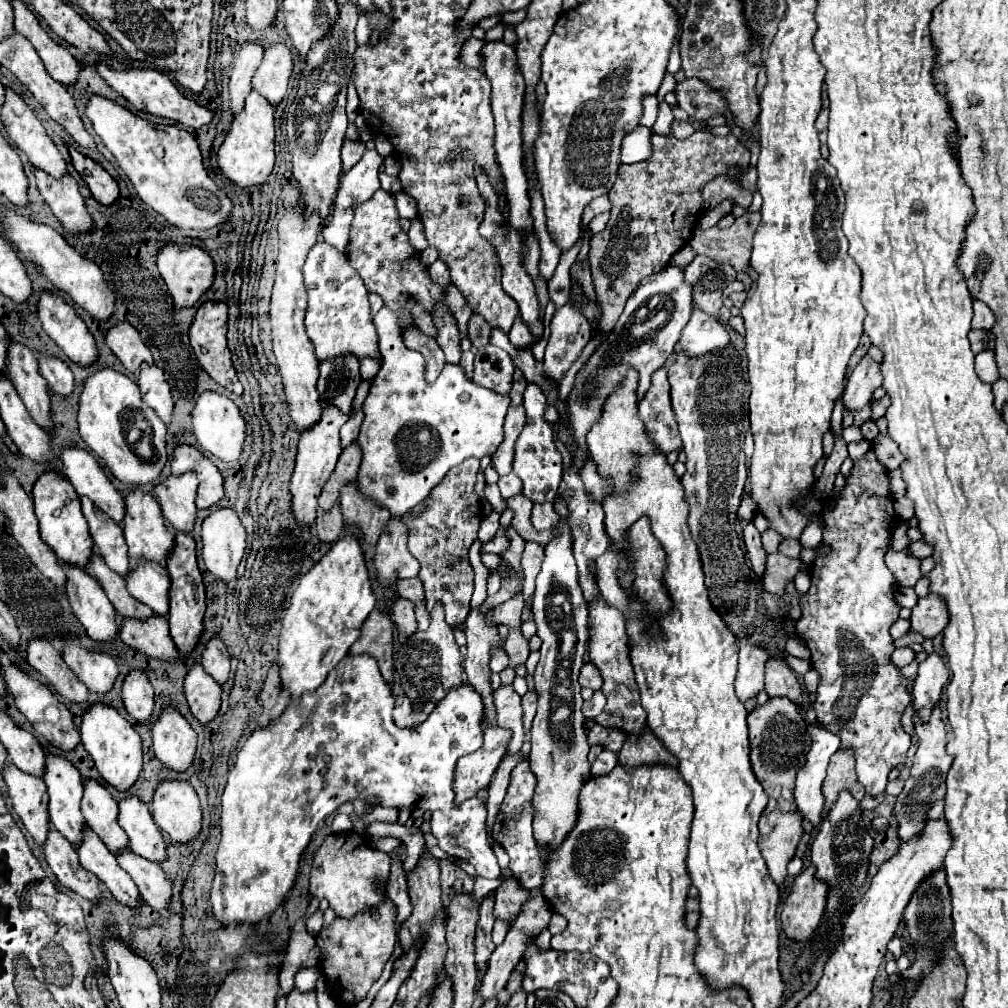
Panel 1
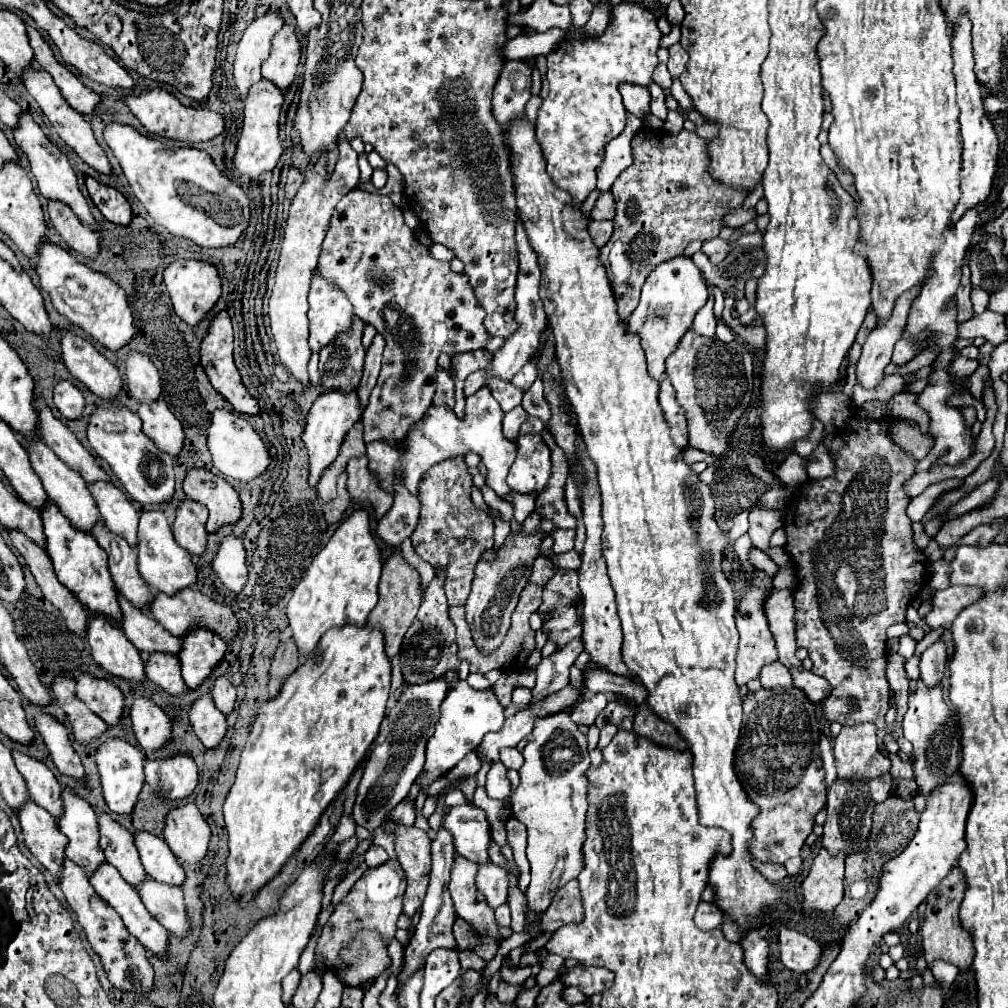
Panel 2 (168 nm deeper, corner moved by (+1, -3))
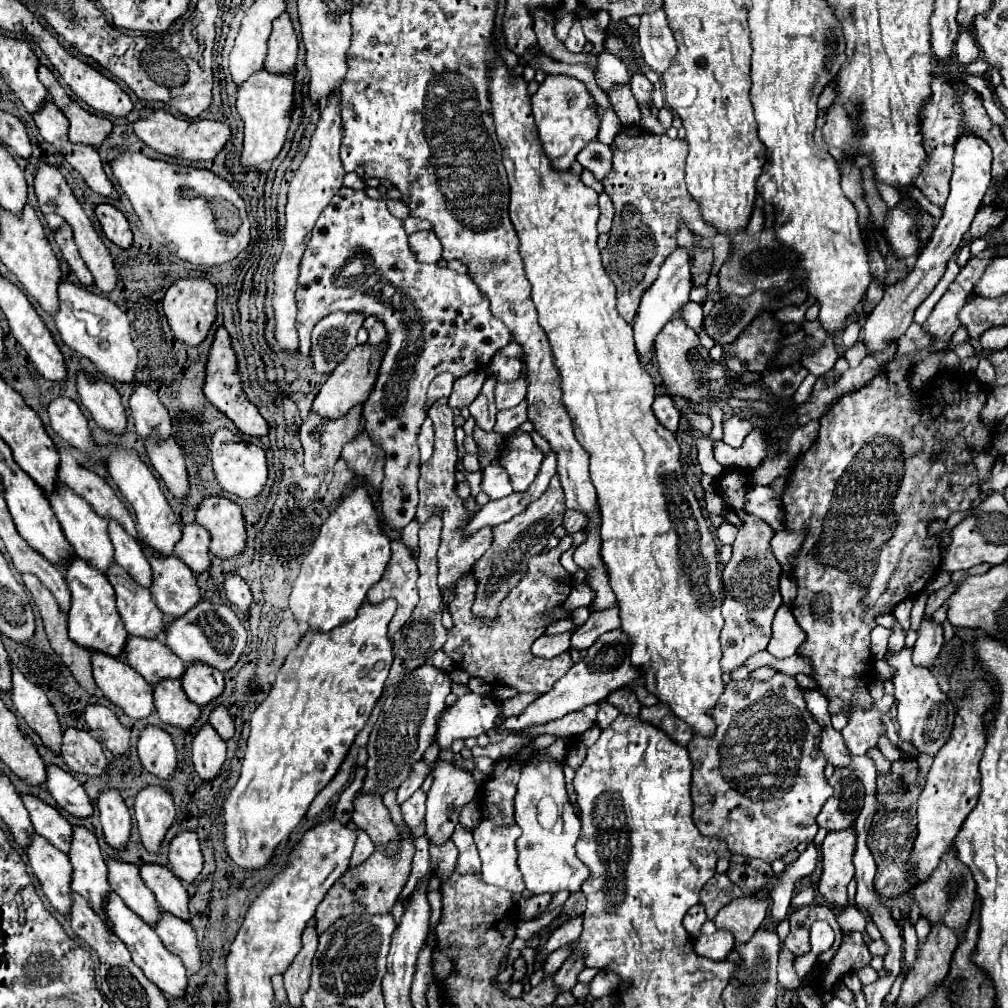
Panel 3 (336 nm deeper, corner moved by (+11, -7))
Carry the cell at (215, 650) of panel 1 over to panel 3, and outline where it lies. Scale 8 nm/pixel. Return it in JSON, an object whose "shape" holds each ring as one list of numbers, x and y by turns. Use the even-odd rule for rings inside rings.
{"shape":[[218,705,216,709,212,709,208,721,224,741,234,735,234,721,232,721,232,717,230,717,230,713,228,713,228,709,224,705]]}

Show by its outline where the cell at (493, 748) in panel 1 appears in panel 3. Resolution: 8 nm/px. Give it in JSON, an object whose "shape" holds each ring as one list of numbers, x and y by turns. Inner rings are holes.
{"shape":[[612,629,608,633,604,633,580,659,580,663,576,663,560,681,554,683,552,691,538,695,538,699,534,703,530,703,520,715,514,717,506,717,500,725,498,725,498,733,508,731,508,733,520,733,528,727,534,725,544,725,548,721,560,719,566,713,584,709,586,705,592,703,600,703,608,697,608,693,630,685,634,679,638,677,638,669,632,667,630,663,630,643,628,637,620,631,620,629]]}

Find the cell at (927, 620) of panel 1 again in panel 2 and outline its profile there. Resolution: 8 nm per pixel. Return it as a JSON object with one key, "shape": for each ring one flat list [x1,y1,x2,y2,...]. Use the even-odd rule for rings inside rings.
{"shape":[[952,585,944,591,936,591,932,601,932,611,926,615,928,627,950,627,952,621,960,615,960,611,974,601,982,599,984,591,980,587,968,585]]}

